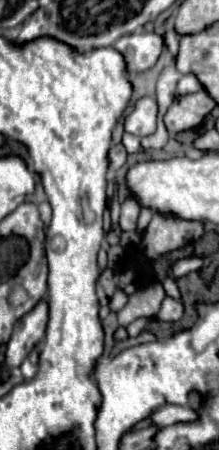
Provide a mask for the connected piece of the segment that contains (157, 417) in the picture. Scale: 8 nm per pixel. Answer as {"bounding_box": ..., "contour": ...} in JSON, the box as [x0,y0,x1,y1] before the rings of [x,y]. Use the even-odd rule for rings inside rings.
{"bounding_box":[152,405,198,427],"contour":[[[166,405],[162,407],[162,411],[156,411],[152,415],[152,423],[156,423],[158,427],[168,427],[174,423],[192,423],[196,419],[198,419],[196,411],[180,405]]]}

